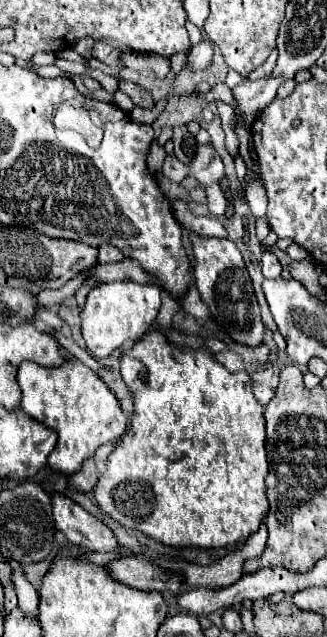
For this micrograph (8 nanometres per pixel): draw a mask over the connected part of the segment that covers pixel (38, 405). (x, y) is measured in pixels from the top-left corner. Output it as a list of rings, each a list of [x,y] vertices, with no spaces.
[[[77,358],[69,364],[45,368],[35,362],[23,362],[17,374],[21,386],[21,410],[25,410],[33,420],[57,432],[57,446],[51,452],[47,464],[55,472],[67,476],[77,474],[83,468],[83,462],[91,458],[99,446],[107,442],[119,442],[127,430],[127,418],[121,412],[121,406],[115,394],[107,388],[101,378],[81,364]]]

